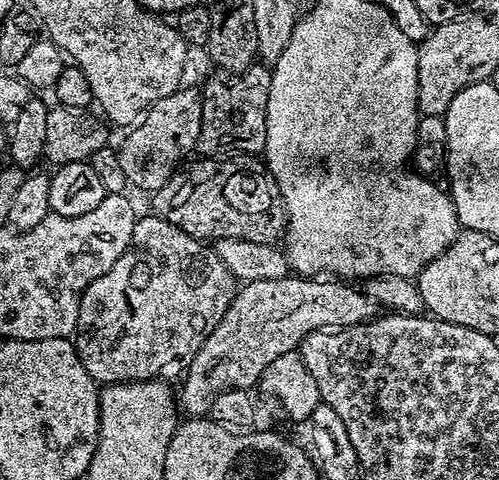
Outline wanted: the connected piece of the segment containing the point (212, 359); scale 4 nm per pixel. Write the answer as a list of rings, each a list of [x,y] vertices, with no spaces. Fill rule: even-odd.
[[[286,276],[240,285],[225,316],[221,316],[217,328],[213,328],[205,344],[201,344],[197,356],[185,371],[185,377],[182,379],[183,391],[180,389],[177,394],[177,402],[182,413],[193,418],[201,418],[212,413],[215,397],[222,390],[250,391],[251,385],[262,379],[265,368],[269,368],[269,364],[273,364],[277,356],[285,356],[285,352],[290,350],[298,351],[305,336],[309,336],[314,330],[356,326],[376,317],[376,302],[360,287],[358,290],[355,286],[358,285],[348,284],[343,280],[320,280],[315,276]]]

